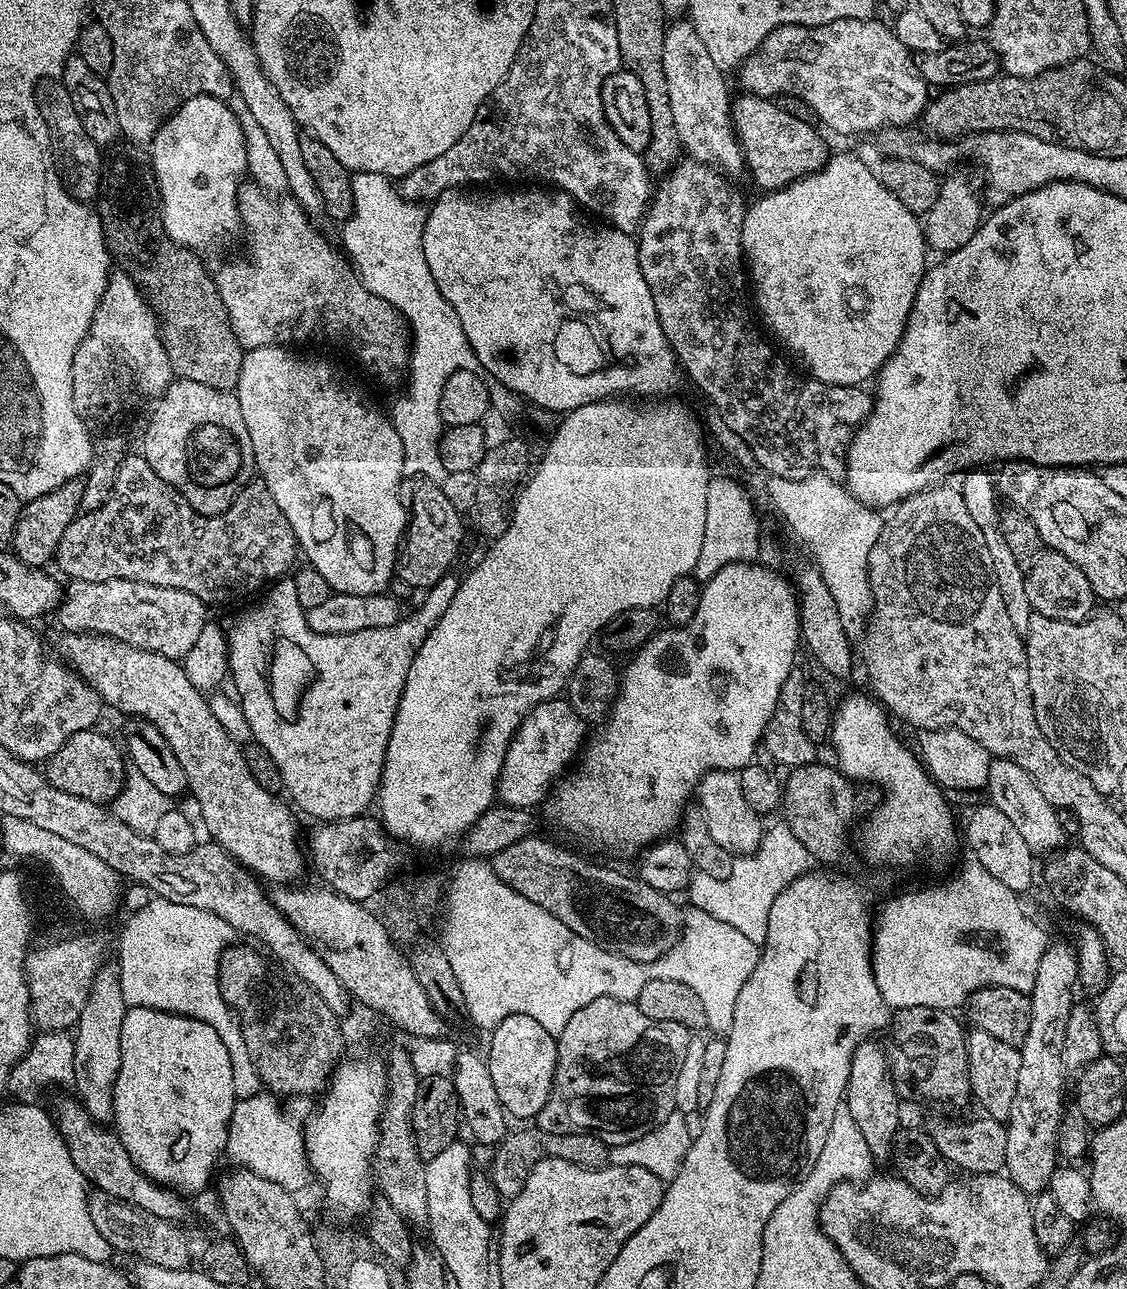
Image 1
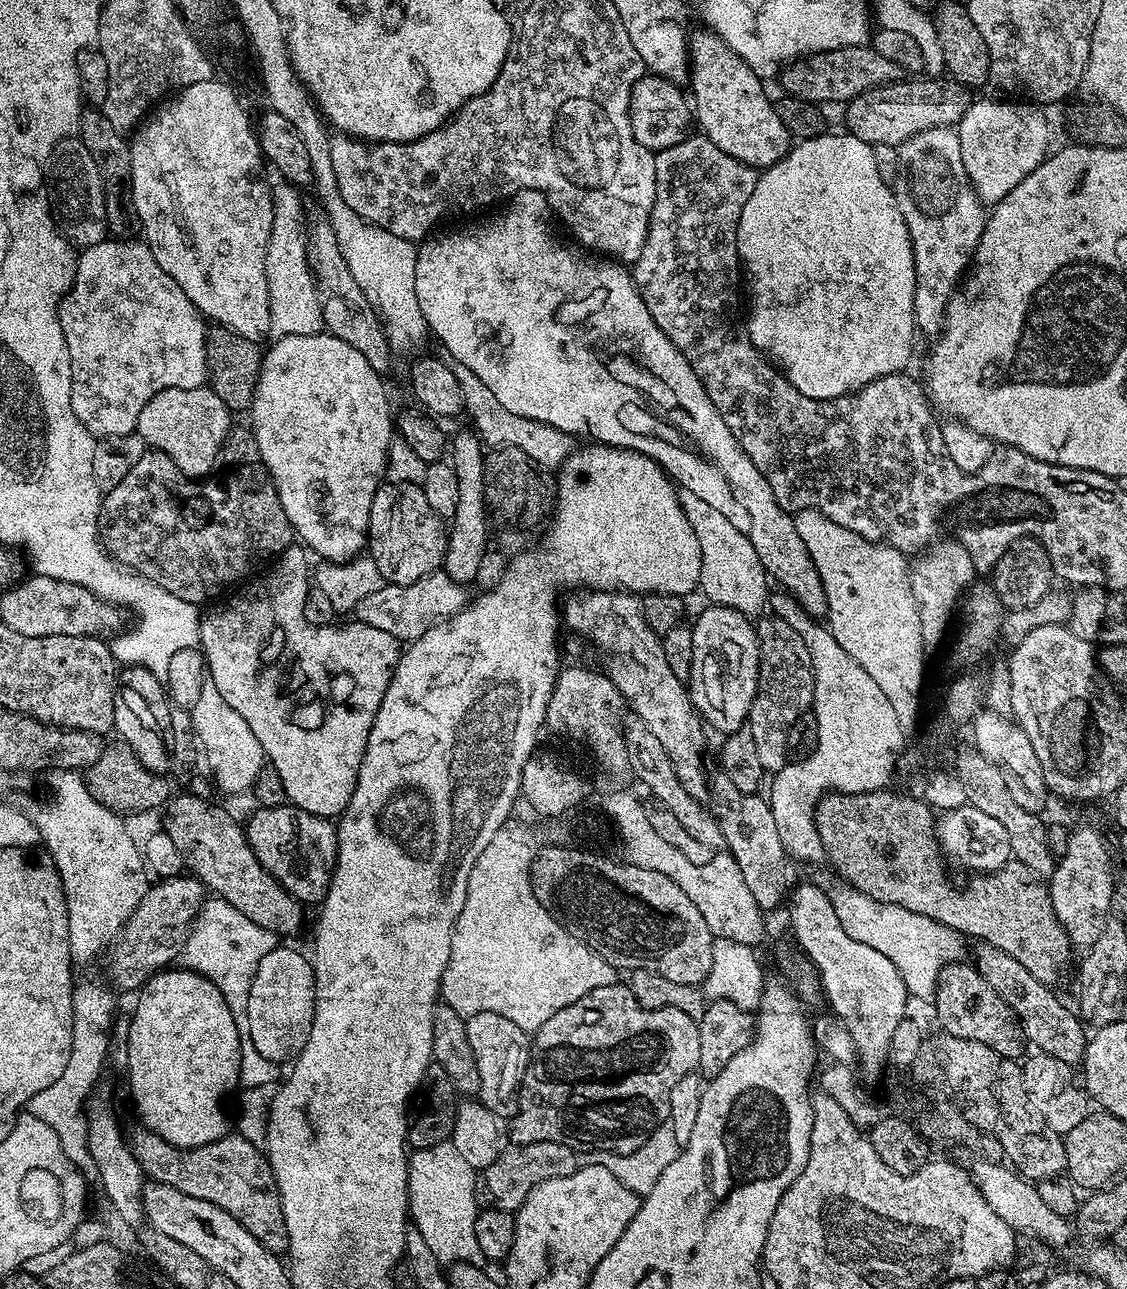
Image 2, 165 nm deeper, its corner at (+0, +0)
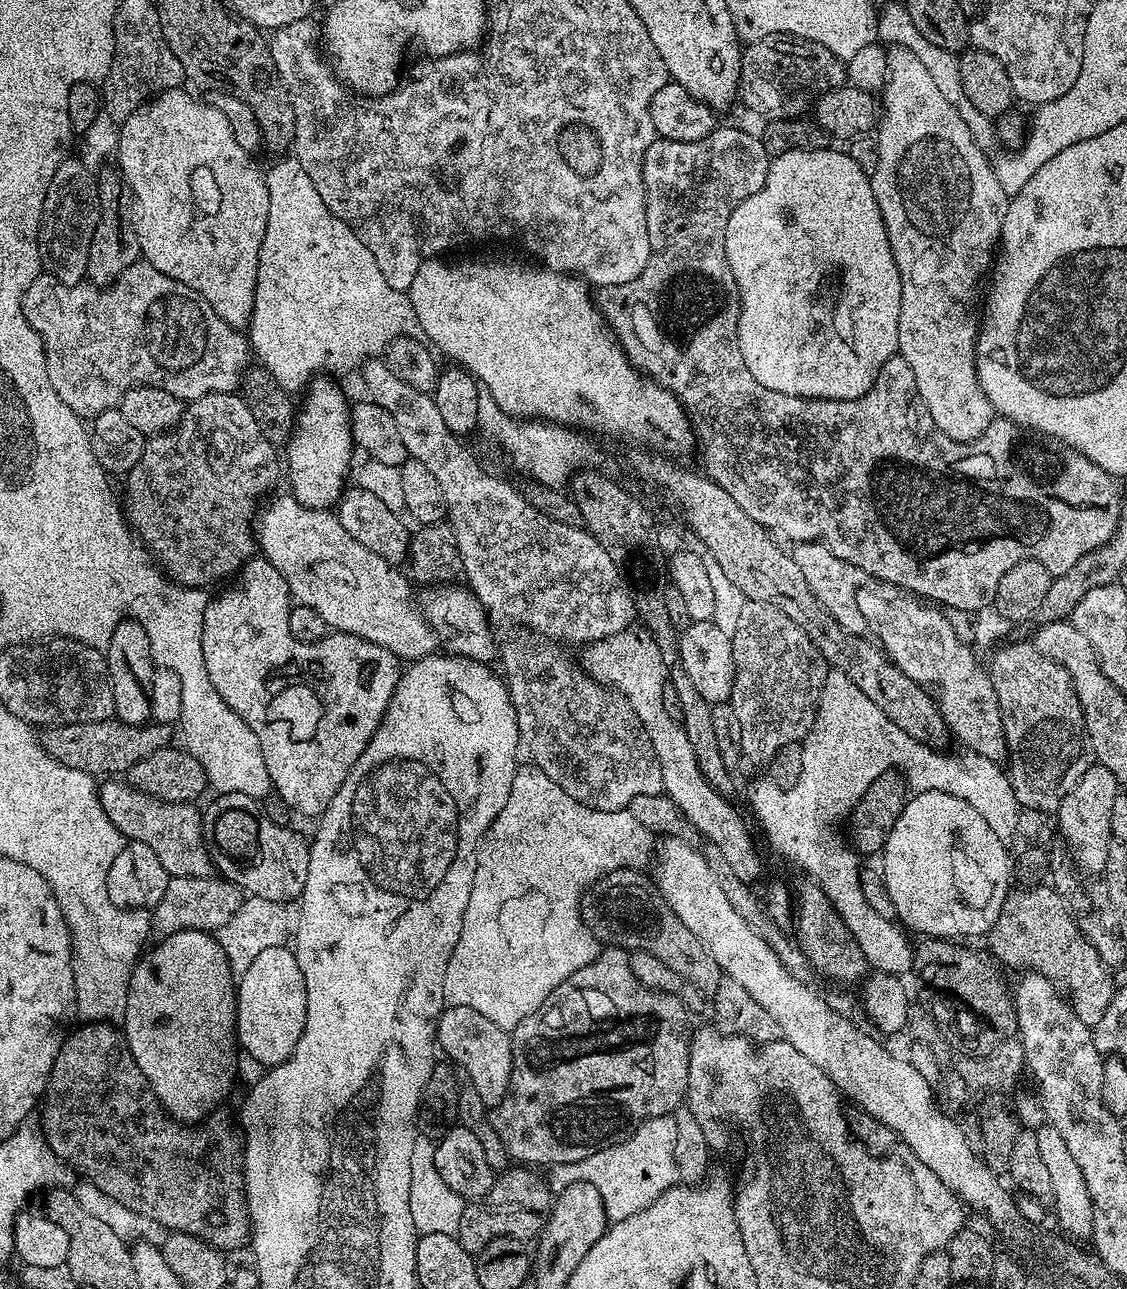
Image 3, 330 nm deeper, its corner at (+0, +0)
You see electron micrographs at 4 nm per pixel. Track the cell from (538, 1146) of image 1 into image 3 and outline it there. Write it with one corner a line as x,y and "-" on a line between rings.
512,1166
495,1177
490,1190
479,1198
465,1203
460,1219
458,1239
471,1254
479,1254
496,1236
513,1236
525,1242
539,1237
548,1215
552,1212
554,1193
543,1179
535,1176
528,1166

